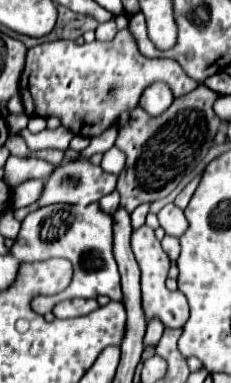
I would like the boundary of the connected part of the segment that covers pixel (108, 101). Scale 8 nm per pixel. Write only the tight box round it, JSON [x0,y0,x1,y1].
[19,29,197,139]

